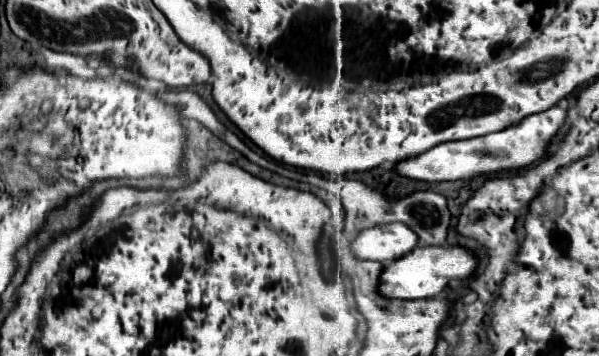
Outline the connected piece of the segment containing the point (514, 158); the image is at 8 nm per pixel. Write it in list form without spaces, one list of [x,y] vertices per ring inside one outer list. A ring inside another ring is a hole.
[[[553,106],[547,112],[527,116],[517,126],[511,126],[495,134],[485,134],[483,138],[471,138],[463,142],[445,142],[423,152],[421,156],[399,162],[397,172],[407,178],[425,180],[425,182],[453,182],[453,180],[467,180],[467,178],[489,174],[489,172],[525,168],[547,156],[551,140],[563,126],[565,116],[567,116],[565,110],[561,110],[559,106]]]

